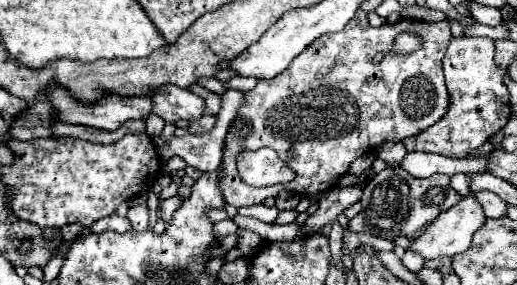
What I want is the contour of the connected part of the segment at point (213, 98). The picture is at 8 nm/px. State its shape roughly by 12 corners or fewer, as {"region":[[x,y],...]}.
{"region":[[191,85],[189,91],[207,101],[207,115],[217,115],[221,95],[207,91],[201,85]]}

